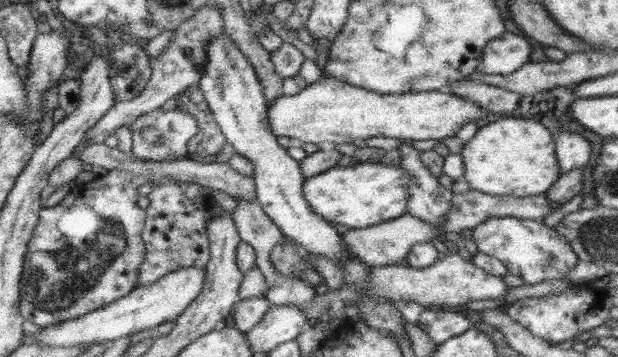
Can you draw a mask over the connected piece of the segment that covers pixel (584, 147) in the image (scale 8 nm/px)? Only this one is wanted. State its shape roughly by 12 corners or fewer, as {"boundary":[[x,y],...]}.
{"boundary":[[575,132],[555,137],[559,174],[582,167],[591,144]]}

